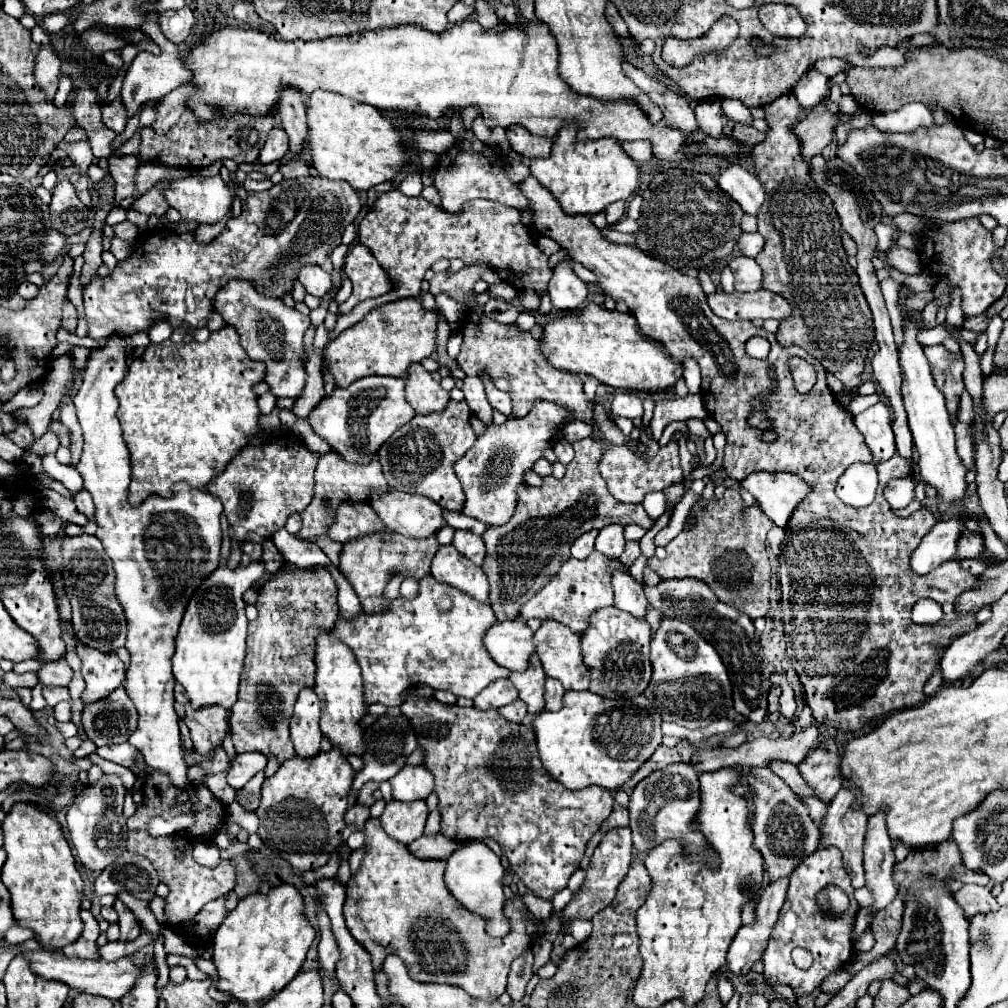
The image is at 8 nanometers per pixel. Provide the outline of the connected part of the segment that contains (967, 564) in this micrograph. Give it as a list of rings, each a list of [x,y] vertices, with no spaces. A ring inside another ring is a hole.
[[[965,559],[961,562],[961,566],[974,576],[981,575],[988,567],[985,561],[977,559]]]

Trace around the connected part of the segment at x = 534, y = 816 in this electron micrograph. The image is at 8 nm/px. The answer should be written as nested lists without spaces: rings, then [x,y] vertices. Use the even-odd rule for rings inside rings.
[[[407,696],[399,708],[407,718],[411,718],[411,722],[415,722],[419,746],[427,752],[425,764],[435,776],[435,792],[439,796],[441,832],[457,842],[493,838],[509,858],[511,870],[517,872],[521,882],[543,900],[551,900],[559,890],[563,890],[569,876],[579,868],[589,838],[611,814],[611,792],[599,786],[587,786],[583,790],[567,790],[559,786],[541,768],[531,726],[507,722],[495,710],[477,710],[475,706],[461,708],[457,704],[449,706],[435,698],[413,696]]]

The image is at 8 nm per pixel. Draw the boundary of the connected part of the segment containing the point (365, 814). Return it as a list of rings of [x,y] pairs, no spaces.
[[[355,804],[355,806],[351,806],[351,808],[347,810],[347,814],[345,814],[347,824],[357,824],[357,826],[363,826],[367,818],[369,818],[369,806],[365,808],[363,804]]]

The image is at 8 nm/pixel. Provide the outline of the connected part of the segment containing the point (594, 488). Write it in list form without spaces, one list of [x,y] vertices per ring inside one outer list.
[[[583,438],[573,442],[575,458],[567,464],[563,478],[543,476],[541,486],[521,484],[517,488],[517,510],[511,520],[503,526],[489,526],[483,534],[487,554],[483,570],[491,584],[489,602],[495,610],[497,620],[511,620],[519,614],[521,604],[537,594],[547,584],[547,578],[553,578],[559,572],[559,566],[571,556],[571,544],[585,532],[605,528],[607,524],[629,524],[635,522],[643,528],[651,528],[653,520],[647,516],[641,504],[623,504],[611,498],[599,470],[597,460],[601,446]]]

